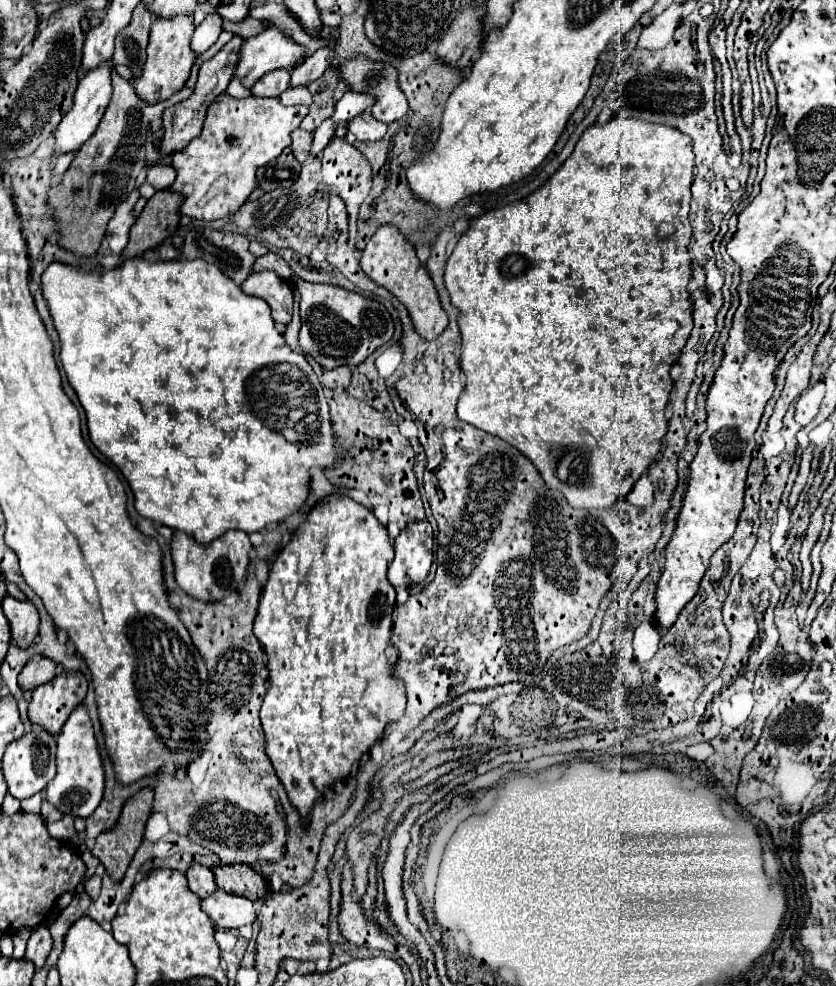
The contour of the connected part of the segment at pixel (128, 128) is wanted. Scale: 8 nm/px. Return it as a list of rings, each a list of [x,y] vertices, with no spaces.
[[[113,75],[113,97],[97,127],[97,131],[77,151],[71,167],[65,171],[63,181],[51,189],[49,203],[59,211],[63,219],[63,231],[59,243],[79,257],[91,257],[99,251],[105,227],[115,213],[121,199],[133,191],[135,181],[145,167],[145,133],[149,123],[161,127],[161,113],[169,107],[169,101],[155,105],[143,103],[129,81]]]

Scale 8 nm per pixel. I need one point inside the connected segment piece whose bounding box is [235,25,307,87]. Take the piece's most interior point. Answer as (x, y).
(272, 49)

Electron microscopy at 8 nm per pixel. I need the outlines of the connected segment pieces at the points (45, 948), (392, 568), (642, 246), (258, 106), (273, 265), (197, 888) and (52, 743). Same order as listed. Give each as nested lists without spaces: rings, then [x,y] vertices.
[[[39,925],[33,929],[29,941],[27,941],[27,951],[23,955],[25,961],[31,961],[35,965],[35,969],[41,969],[45,965],[45,959],[49,955],[53,947],[53,939],[51,939],[51,933],[45,925]]]
[[[429,521],[409,523],[395,539],[395,557],[389,563],[387,577],[399,585],[421,583],[433,565],[433,529]]]
[[[613,115],[603,125],[595,123],[587,127],[569,159],[531,195],[471,219],[447,261],[445,285],[453,307],[459,311],[459,331],[463,339],[459,363],[465,373],[465,387],[457,403],[459,419],[505,439],[523,455],[529,455],[545,483],[563,491],[569,505],[575,509],[605,509],[625,497],[643,471],[655,461],[659,441],[667,433],[665,407],[673,387],[669,369],[671,363],[679,359],[693,329],[693,303],[687,293],[687,283],[691,279],[691,255],[687,245],[691,241],[689,201],[693,167],[693,141],[689,135],[669,125]]]
[[[227,91],[217,95],[207,109],[203,131],[183,151],[175,153],[175,191],[183,191],[183,215],[199,221],[213,221],[235,213],[257,187],[257,169],[279,157],[291,145],[291,131],[299,127],[309,107],[287,107],[279,97],[235,99]]]
[[[265,253],[263,257],[257,257],[255,263],[253,263],[253,271],[275,271],[281,279],[291,279],[293,277],[293,271],[291,267],[277,255],[277,253]]]
[[[191,863],[187,869],[187,881],[193,893],[197,893],[201,899],[203,895],[211,895],[211,891],[215,891],[215,877],[211,875],[211,869],[199,863]]]
[[[29,731],[29,733],[23,733],[19,739],[11,741],[3,755],[3,773],[9,785],[9,793],[17,799],[25,799],[25,797],[31,797],[33,793],[43,791],[57,771],[55,751],[57,751],[57,741],[47,731]]]

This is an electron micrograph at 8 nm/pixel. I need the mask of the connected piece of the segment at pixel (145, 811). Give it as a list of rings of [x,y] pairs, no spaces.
[[[147,787],[147,789],[137,791],[137,793],[135,793],[133,797],[129,797],[127,803],[123,805],[123,811],[121,811],[117,823],[113,825],[113,829],[103,831],[103,833],[97,837],[97,841],[95,841],[93,855],[97,855],[97,857],[103,861],[107,873],[109,873],[115,881],[123,879],[123,875],[125,875],[125,871],[127,871],[127,867],[129,867],[129,861],[131,861],[135,849],[137,849],[137,847],[141,845],[141,841],[143,841],[145,823],[147,823],[147,819],[149,819],[149,815],[151,815],[151,805],[153,805],[153,789]]]

